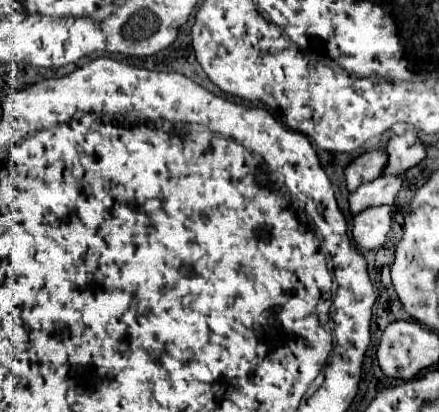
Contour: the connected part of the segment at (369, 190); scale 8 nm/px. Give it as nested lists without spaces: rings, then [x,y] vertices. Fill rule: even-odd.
[[[377,177],[371,183],[363,183],[357,191],[349,195],[349,213],[351,217],[359,215],[359,211],[365,211],[367,207],[377,205],[393,205],[395,195],[401,187],[401,177]]]

